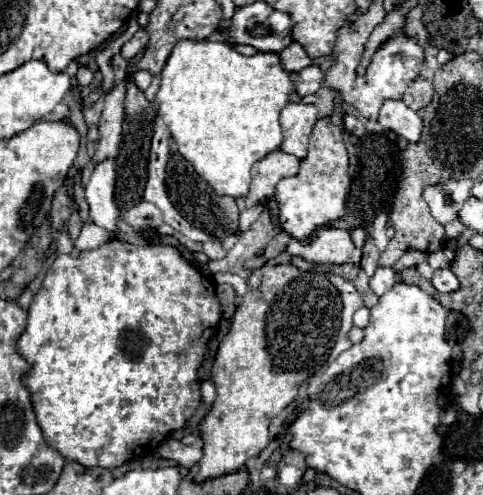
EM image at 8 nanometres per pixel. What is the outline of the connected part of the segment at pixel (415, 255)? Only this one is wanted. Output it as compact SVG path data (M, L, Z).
M408 250L392 268L394 268L394 272L402 272L402 270L406 270L406 268L410 268L410 266L418 266L418 264L422 264L422 262L428 262L428 254L426 254L426 252Z

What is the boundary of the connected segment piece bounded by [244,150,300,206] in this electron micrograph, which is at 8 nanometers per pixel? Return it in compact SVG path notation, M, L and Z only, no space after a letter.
M282 150L270 152L266 158L258 160L252 166L252 184L248 196L244 196L246 206L254 206L258 202L268 202L272 198L274 188L280 178L294 176L300 168L300 160Z

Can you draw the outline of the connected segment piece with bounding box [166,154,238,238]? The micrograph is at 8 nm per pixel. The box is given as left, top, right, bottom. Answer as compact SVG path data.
M174 154L172 160L168 162L166 184L168 184L168 194L170 194L172 204L190 224L194 224L196 228L200 228L208 234L222 236L222 238L226 238L228 234L238 234L236 200L228 198L228 196L218 196L208 184L204 184L204 180L200 180L200 176L196 176L192 166L180 154Z

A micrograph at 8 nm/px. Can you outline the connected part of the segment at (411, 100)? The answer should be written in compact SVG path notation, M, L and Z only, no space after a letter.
M416 78L412 80L412 84L408 84L406 92L404 92L404 104L412 110L420 110L424 106L430 104L432 100L432 94L434 94L434 86L430 80L424 80L424 78Z

